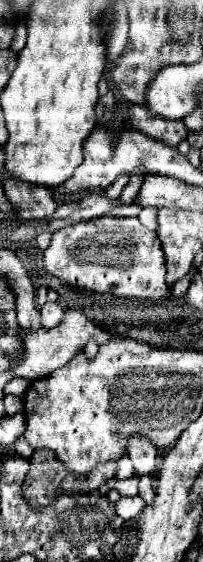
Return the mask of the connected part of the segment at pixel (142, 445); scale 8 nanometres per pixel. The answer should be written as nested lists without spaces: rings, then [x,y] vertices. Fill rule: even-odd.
[[[134,433],[134,437],[128,439],[128,455],[130,455],[130,459],[132,459],[134,469],[136,469],[138,475],[148,475],[148,473],[152,473],[156,469],[158,449],[144,435]]]

